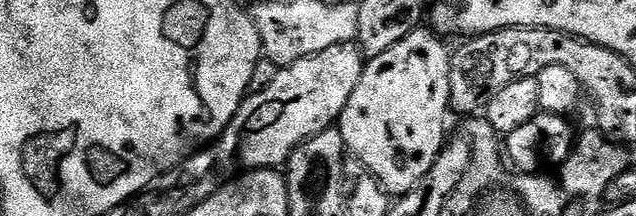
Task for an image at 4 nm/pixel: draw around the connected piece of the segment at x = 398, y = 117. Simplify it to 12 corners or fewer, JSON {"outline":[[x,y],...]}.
{"outline":[[420,29],[381,57],[337,120],[387,194],[442,153],[451,51]]}

